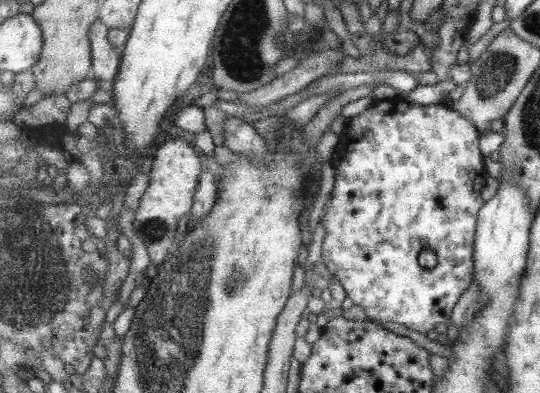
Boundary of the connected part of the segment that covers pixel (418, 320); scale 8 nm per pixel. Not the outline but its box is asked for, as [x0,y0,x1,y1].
[319,97,487,334]

